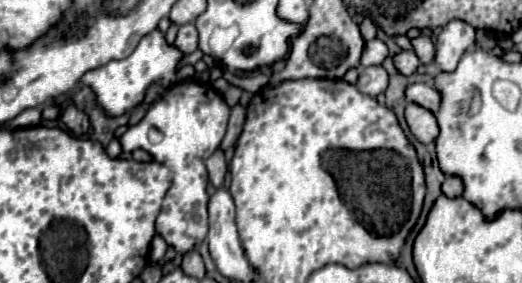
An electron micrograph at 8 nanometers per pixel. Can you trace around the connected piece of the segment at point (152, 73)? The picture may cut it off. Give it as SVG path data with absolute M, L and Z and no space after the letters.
M154 30L140 40L138 48L128 58L108 62L106 66L98 70L86 72L82 76L82 84L94 88L98 102L106 110L106 114L120 116L142 102L144 92L152 82L162 82L164 86L172 86L176 80L176 64L180 58L182 58L182 52L174 46L168 46L164 40L164 34L160 30Z

